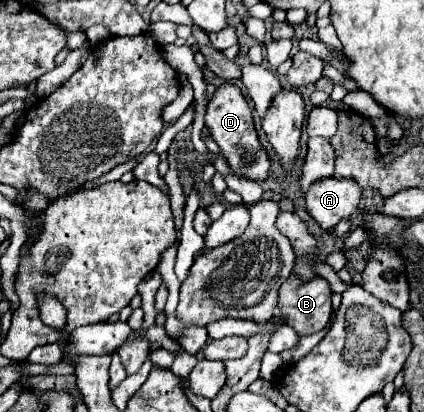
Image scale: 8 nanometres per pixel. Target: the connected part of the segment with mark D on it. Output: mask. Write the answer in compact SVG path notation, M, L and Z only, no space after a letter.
M226 82L214 92L212 100L208 102L208 110L206 110L206 128L210 130L214 142L220 146L220 152L224 154L230 170L236 176L246 178L246 180L254 180L254 182L264 182L270 176L272 160L258 140L252 112L250 112L238 86Z

